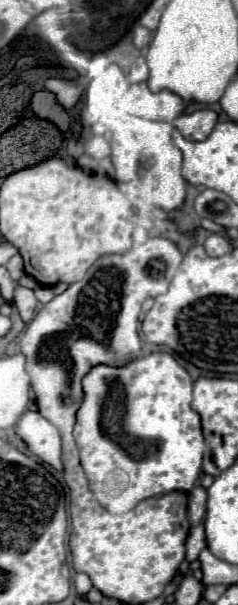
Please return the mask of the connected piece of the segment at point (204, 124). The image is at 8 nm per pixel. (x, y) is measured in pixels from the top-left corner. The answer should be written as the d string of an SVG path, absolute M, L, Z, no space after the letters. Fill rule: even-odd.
M197 110L191 114L179 116L173 126L187 138L187 140L205 140L209 132L213 130L213 124L217 124L219 116L213 110Z

